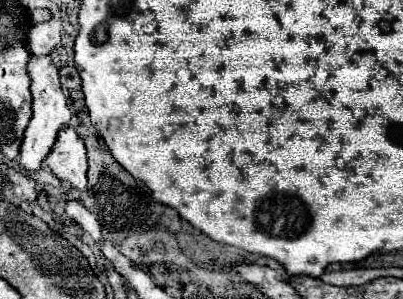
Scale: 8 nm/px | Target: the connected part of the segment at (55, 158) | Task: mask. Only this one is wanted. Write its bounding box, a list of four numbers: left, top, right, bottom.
[46,128,88,190]

